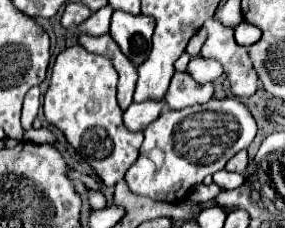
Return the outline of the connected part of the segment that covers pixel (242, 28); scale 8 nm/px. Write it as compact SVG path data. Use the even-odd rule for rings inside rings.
M241 22L237 28L235 28L235 40L243 46L251 46L253 42L257 42L261 36L261 30L247 24L247 22Z

